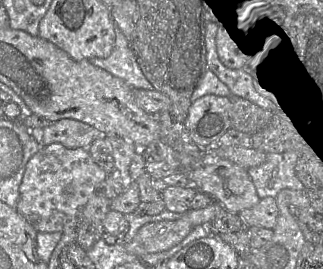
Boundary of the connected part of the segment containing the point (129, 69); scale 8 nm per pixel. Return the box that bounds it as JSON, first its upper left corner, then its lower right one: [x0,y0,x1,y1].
[91,46,156,90]

